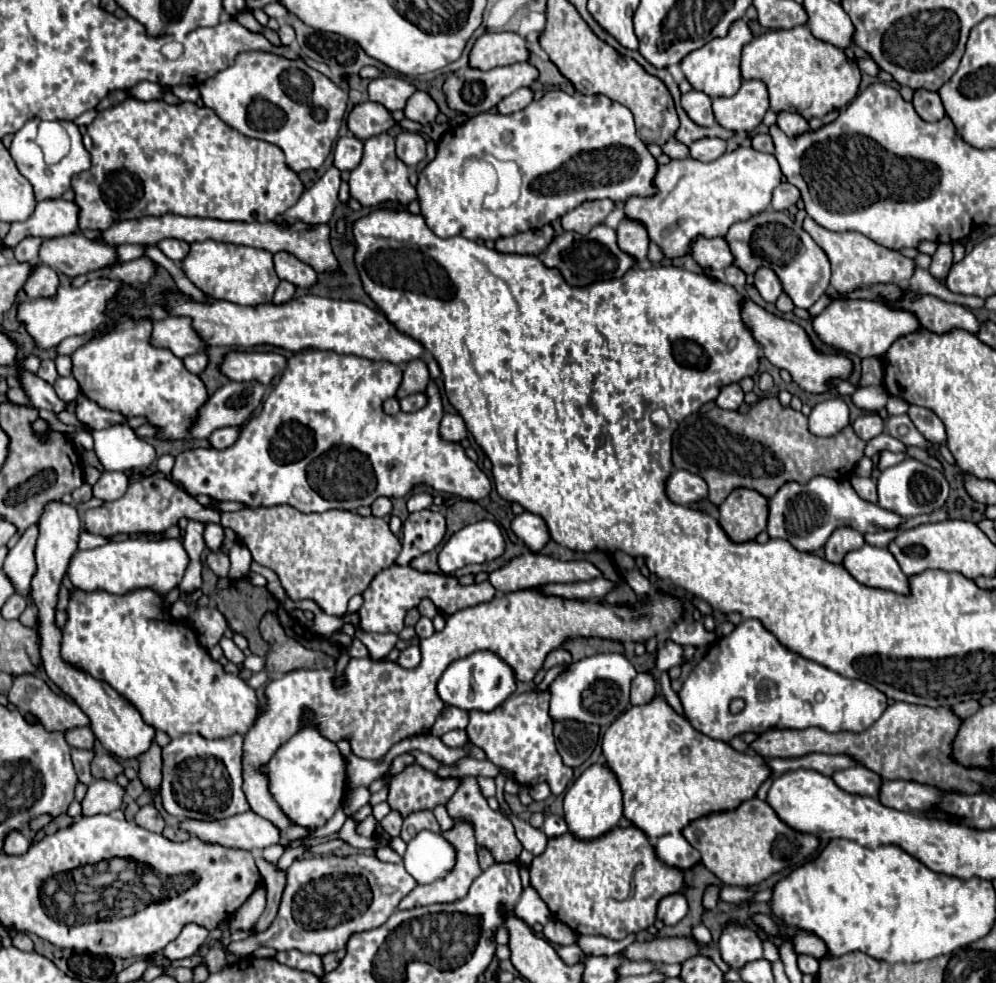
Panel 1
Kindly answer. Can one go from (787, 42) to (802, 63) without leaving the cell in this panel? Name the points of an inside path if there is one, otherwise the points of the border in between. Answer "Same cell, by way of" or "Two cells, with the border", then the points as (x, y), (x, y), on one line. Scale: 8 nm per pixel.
Same cell, by way of (788, 57)

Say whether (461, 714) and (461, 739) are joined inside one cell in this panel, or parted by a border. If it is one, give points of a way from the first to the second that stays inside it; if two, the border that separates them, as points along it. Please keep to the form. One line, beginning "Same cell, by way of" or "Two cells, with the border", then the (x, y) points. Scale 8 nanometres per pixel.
Two cells, with the border (441, 738), (441, 735), (444, 735), (445, 733), (447, 733), (447, 731), (454, 731), (455, 729), (466, 730)

